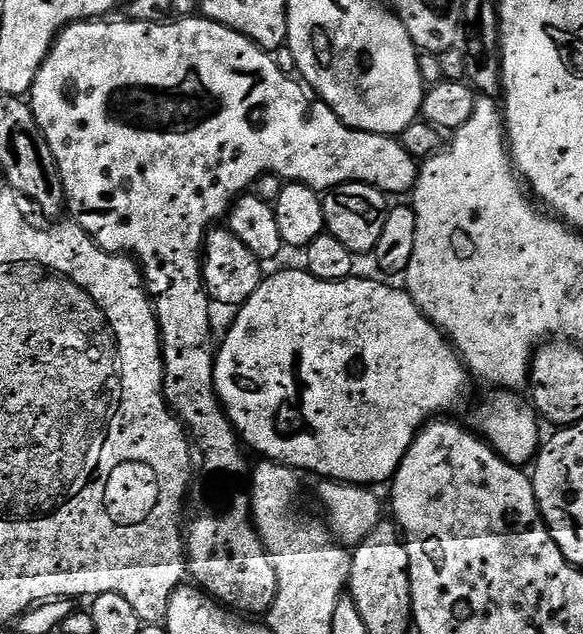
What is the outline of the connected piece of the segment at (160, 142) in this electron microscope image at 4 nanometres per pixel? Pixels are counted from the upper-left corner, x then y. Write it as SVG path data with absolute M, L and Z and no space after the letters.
M205 17L175 19L173 23L106 22L110 21L75 23L73 27L63 30L55 39L44 65L38 70L38 76L34 78L28 102L34 111L36 125L48 141L48 149L52 149L52 157L56 161L64 185L68 215L74 218L71 220L93 239L97 247L110 252L111 255L128 255L136 260L142 269L146 293L154 304L154 315L158 318L158 333L162 340L162 389L170 410L178 416L182 426L186 428L197 454L198 451L202 454L202 472L199 475L197 472L188 492L188 507L189 510L190 507L194 510L194 520L191 523L189 520L188 530L184 535L189 578L210 598L217 599L223 607L246 617L262 617L274 604L278 592L278 574L274 568L273 558L259 539L252 522L252 491L248 486L248 467L246 471L247 452L240 442L238 432L230 423L226 410L218 402L218 392L214 389L216 347L215 344L210 344L212 300L202 283L202 253L206 246L206 236L217 224L214 223L217 219L225 220L229 216L235 199L249 192L254 183L265 174L278 175L283 181L291 183L302 183L305 187L313 187L319 193L325 193L331 187L339 187L345 183L367 183L386 192L387 196L394 197L404 194L405 191L406 194L413 192L418 180L420 163L408 153L408 149L402 147L397 138L358 131L343 123L327 103L311 98L307 88L297 78L280 73L271 52L262 50L239 31L213 23Z

